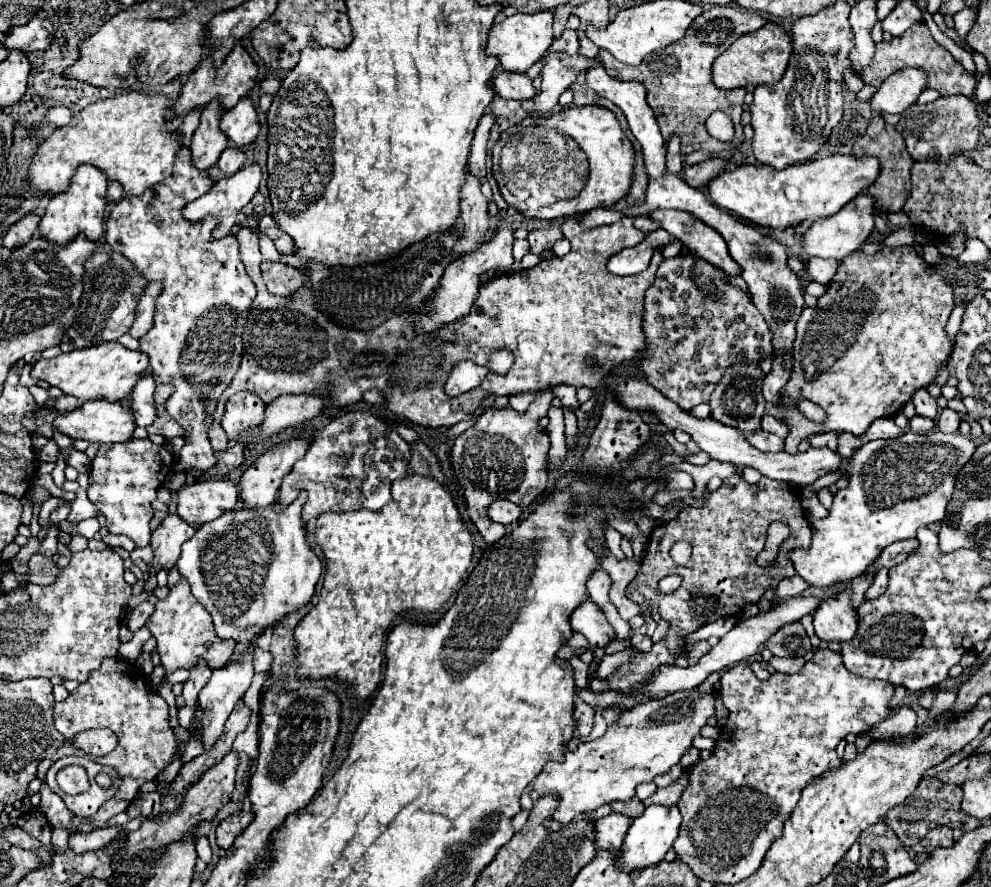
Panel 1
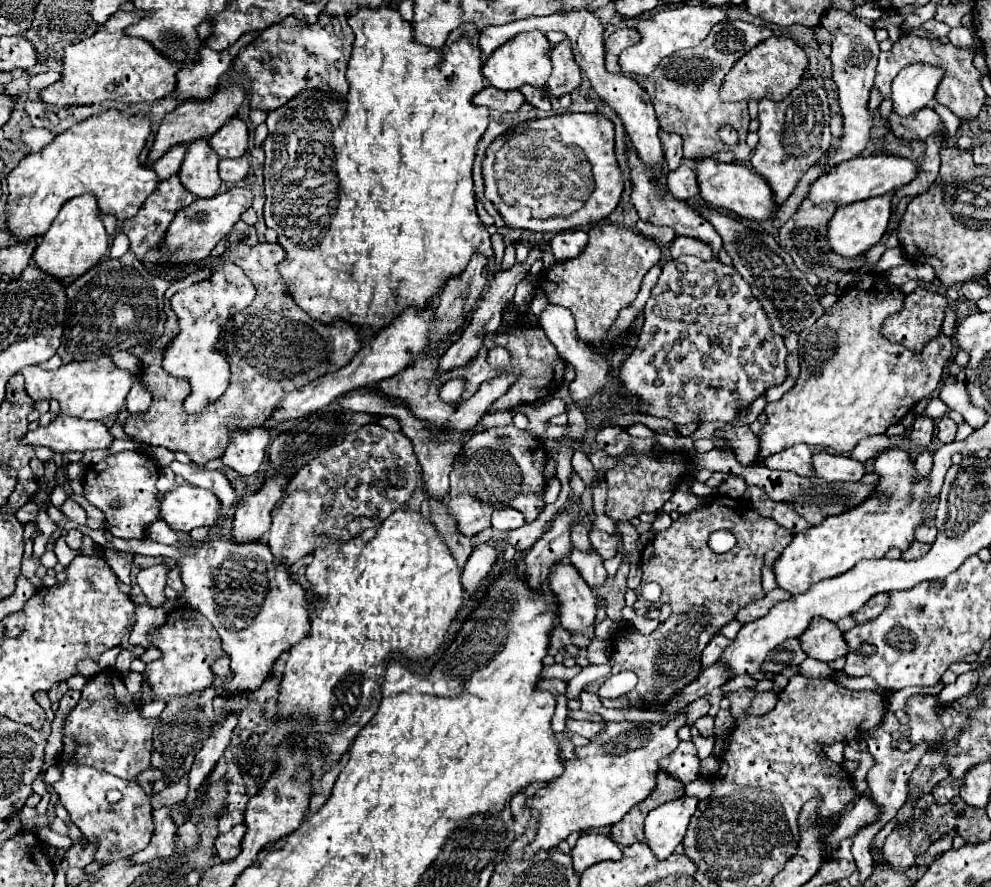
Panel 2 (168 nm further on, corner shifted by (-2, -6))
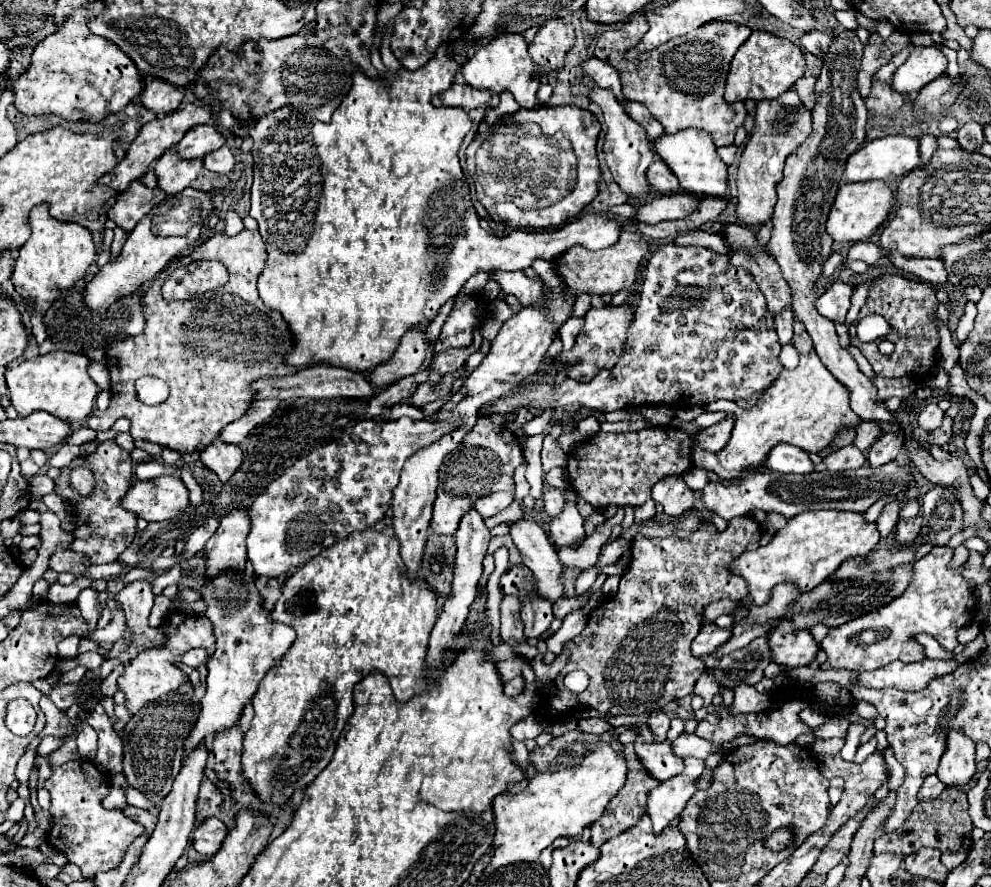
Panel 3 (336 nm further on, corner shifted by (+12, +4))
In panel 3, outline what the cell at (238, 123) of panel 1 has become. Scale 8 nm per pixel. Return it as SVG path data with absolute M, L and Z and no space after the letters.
M201 125L185 133L185 137L173 147L181 159L197 159L217 151L225 143L225 135L215 125Z

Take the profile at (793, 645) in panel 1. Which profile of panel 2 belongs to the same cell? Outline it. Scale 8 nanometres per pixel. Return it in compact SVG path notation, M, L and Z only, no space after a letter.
M799 637L787 639L779 647L775 647L775 651L771 651L771 655L767 655L767 659L763 661L763 671L781 673L785 667L797 667L803 659L807 659L807 655L801 649Z

